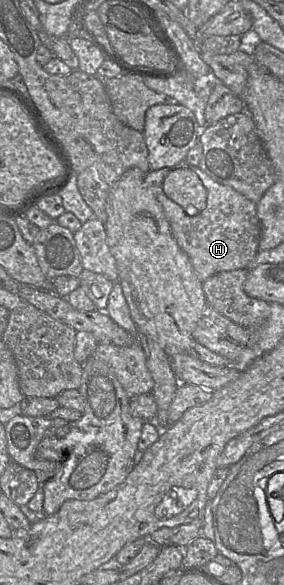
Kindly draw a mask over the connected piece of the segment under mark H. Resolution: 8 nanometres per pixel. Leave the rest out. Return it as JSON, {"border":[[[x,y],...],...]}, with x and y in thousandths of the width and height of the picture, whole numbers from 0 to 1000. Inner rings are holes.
{"border":[[[651,274],[606,285],[528,291],[511,299],[511,318],[563,347],[613,409],[662,438],[690,472],[711,484],[771,465],[866,460],[891,446],[912,429],[919,403],[901,347],[810,318],[761,311],[711,289],[662,280]],[[620,287],[658,287],[690,296],[729,326],[725,354],[697,368],[658,368],[644,356],[599,342],[574,326],[577,304]]]}

